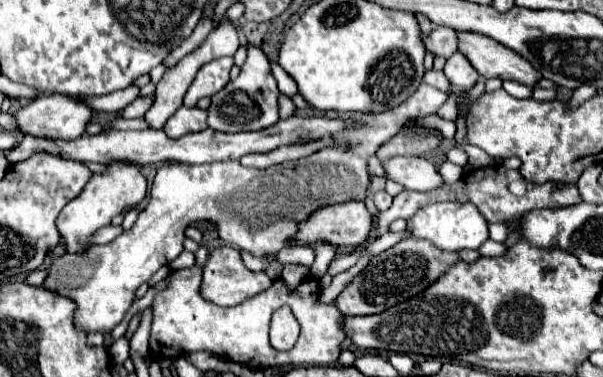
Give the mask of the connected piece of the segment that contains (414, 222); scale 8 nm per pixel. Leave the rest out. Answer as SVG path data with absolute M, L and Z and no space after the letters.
M441 202L441 204L429 204L411 218L411 234L417 238L427 238L431 240L437 248L457 252L463 248L477 250L489 236L487 236L487 222L473 206L471 202L461 204L461 202Z

